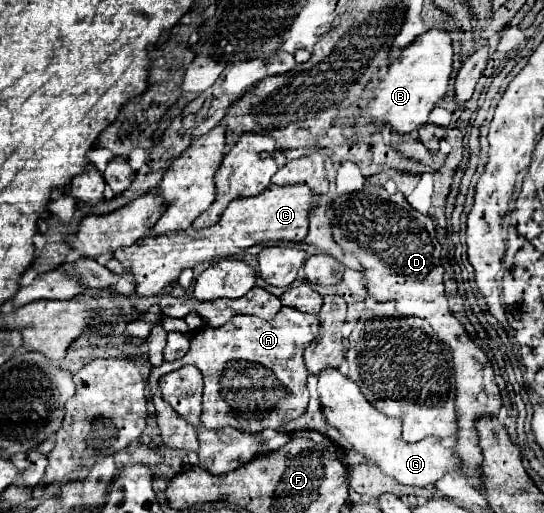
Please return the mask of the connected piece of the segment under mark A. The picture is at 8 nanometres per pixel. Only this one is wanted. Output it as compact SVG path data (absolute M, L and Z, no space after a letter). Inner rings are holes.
M283 306L273 320L241 316L241 326L229 322L221 328L205 326L197 330L181 360L163 362L163 366L153 368L149 376L149 390L153 392L163 442L169 448L179 450L197 450L199 446L197 428L187 424L159 392L159 378L185 364L199 368L205 382L203 410L199 418L205 430L221 430L225 426L233 426L243 432L261 432L267 428L277 430L285 422L303 416L309 402L309 372L303 362L303 350L319 336L319 324L321 320L317 316Z

